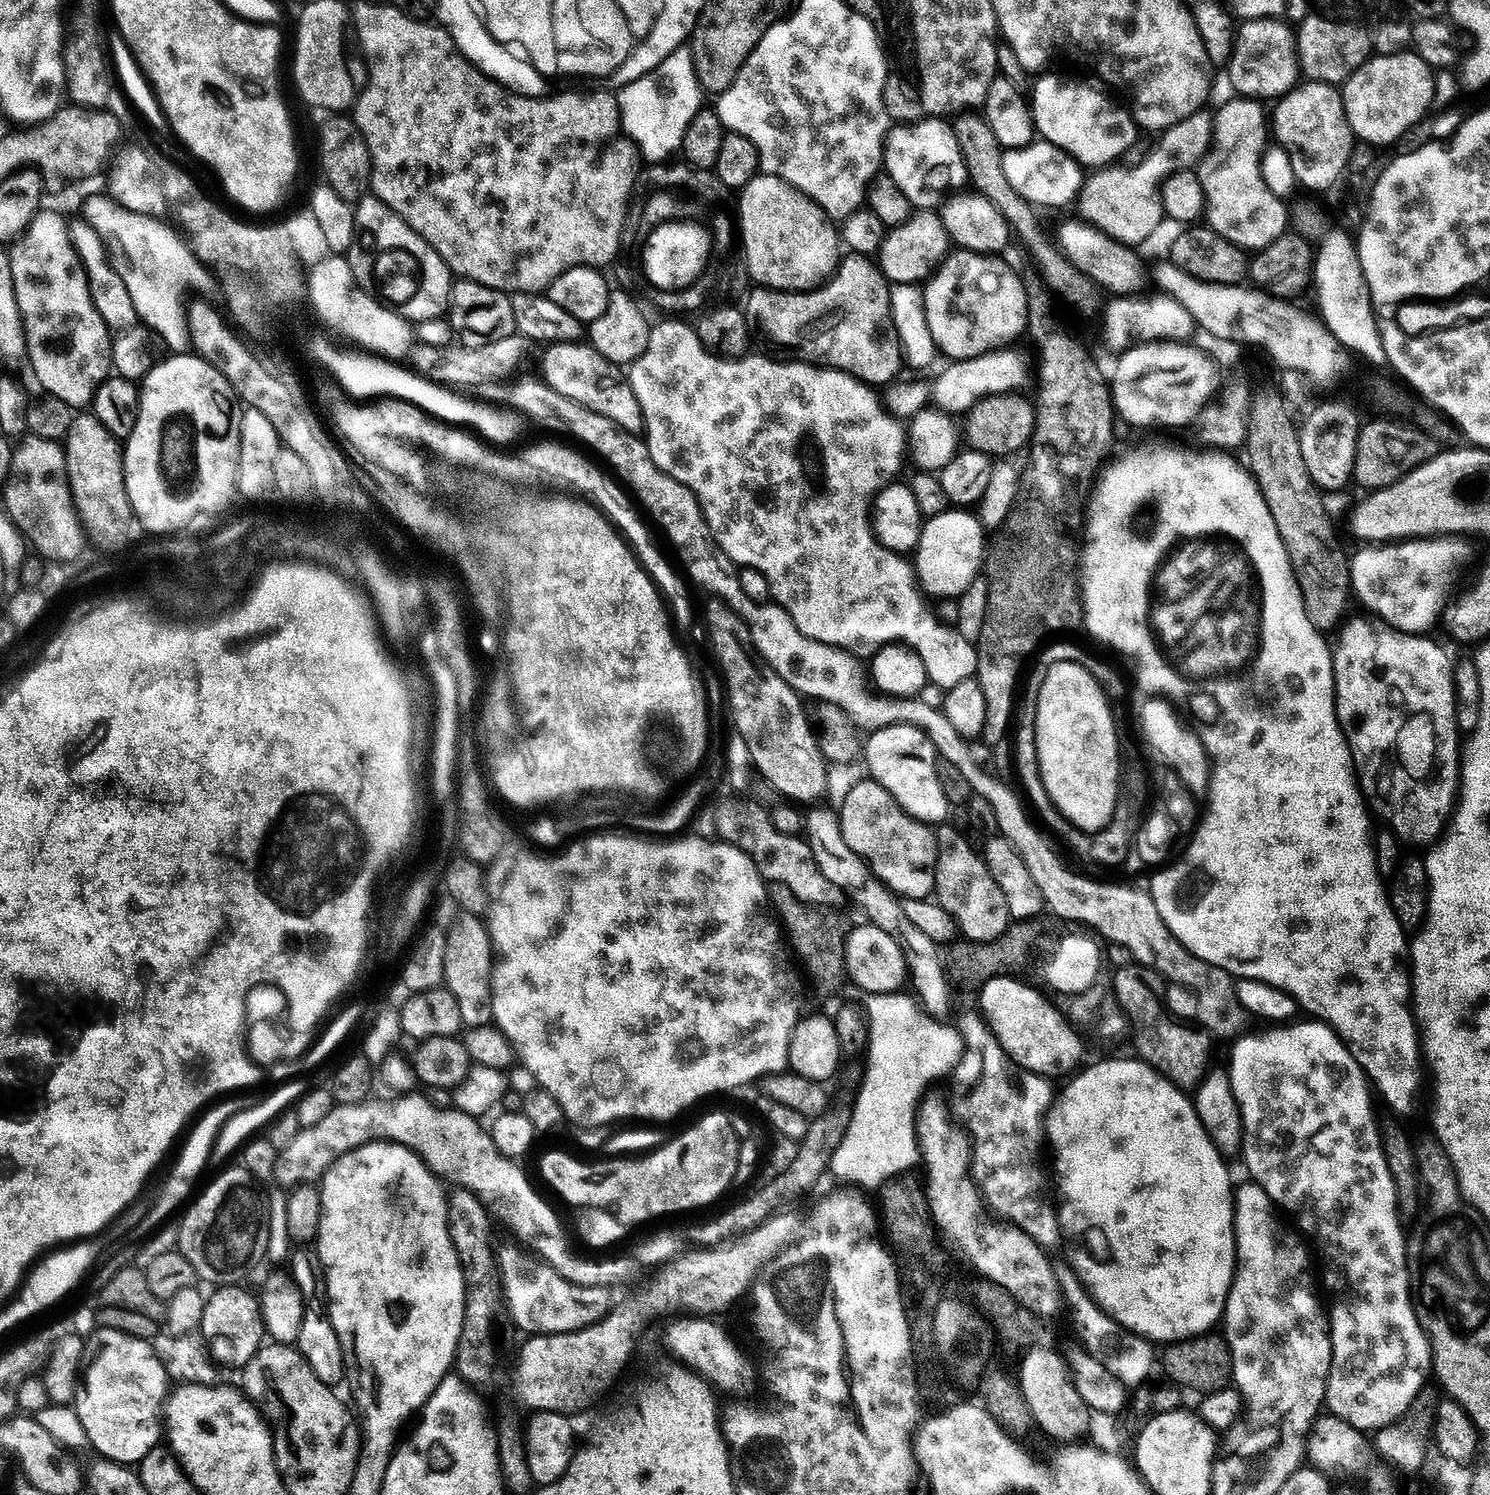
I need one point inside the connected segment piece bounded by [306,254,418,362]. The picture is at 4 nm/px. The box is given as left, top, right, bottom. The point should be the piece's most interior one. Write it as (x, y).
(343, 305)

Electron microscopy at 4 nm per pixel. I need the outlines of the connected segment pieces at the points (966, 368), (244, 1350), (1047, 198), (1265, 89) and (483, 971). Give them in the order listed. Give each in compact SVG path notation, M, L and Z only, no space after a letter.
M1012 348L996 349L972 359L951 361L930 386L931 403L951 416L966 413L977 400L992 394L1005 394L1020 390L1028 376L1026 366Z
M221 1284L211 1291L204 1301L199 1335L206 1341L208 1352L217 1365L224 1367L225 1364L228 1368L236 1368L235 1370L243 1369L244 1364L254 1358L254 1354L266 1340L257 1293L247 1292L240 1284Z
M1043 138L1032 141L1026 147L1005 149L1002 168L1010 186L1036 208L1058 208L1068 205L1071 201L1073 203L1079 197L1084 181L1082 166L1060 147Z
M1271 16L1244 20L1241 25L1236 28L1232 57L1226 65L1228 80L1236 91L1233 93L1261 102L1272 102L1285 96L1296 87L1302 76L1300 60L1296 57L1296 33L1293 25L1283 18Z
M457 911L456 919L444 933L446 954L444 955L444 983L450 994L454 994L454 1002L458 1002L458 1010L462 1013L464 1028L473 1028L493 1023L492 1018L492 939L488 937L488 925L477 913Z

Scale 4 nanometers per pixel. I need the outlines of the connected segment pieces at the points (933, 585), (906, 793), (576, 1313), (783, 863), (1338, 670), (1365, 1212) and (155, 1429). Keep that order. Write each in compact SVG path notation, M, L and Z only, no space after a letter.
M949 510L923 521L920 538L914 549L917 585L928 598L959 598L982 572L986 559L986 529L979 515L968 510Z
M891 724L867 733L862 744L862 764L868 767L867 775L890 790L894 802L924 824L937 825L949 819L950 806L938 782L938 757L930 738L909 724Z
M500 1248L500 1282L502 1300L512 1314L512 1320L524 1334L547 1334L550 1332L577 1332L596 1324L614 1307L612 1292L602 1286L578 1286L566 1282L553 1268L540 1266L532 1269L521 1249Z
M728 796L725 800L718 801L716 809L712 812L715 835L725 844L733 844L738 850L745 852L754 862L760 877L768 884L786 886L790 894L807 904L829 910L843 909L843 904L846 904L844 891L834 886L834 882L830 882L830 878L826 878L822 870L818 870L818 862L814 862L814 854L807 839L803 835L791 836L774 830L768 814L769 809L763 808L756 800Z
M1349 615L1339 625L1335 633L1337 644L1332 648L1332 673L1336 683L1336 717L1340 728L1344 731L1344 737L1348 739L1352 765L1356 768L1356 779L1360 782L1360 791L1370 801L1370 808L1385 820L1387 827L1399 837L1401 841L1409 840L1412 844L1424 844L1428 846L1443 833L1454 811L1454 805L1458 799L1458 785L1460 783L1460 762L1462 759L1462 736L1456 727L1456 691L1452 681L1453 661L1448 661L1448 656L1424 634L1415 632L1403 632L1397 628L1391 628L1385 620L1373 618L1371 615Z
M1304 1018L1301 1024L1296 1023L1272 1026L1269 1027L1272 1028L1269 1032L1256 1032L1250 1036L1242 1034L1231 1041L1232 1057L1228 1060L1226 1071L1242 1118L1240 1151L1244 1165L1248 1167L1249 1177L1258 1186L1262 1186L1266 1194L1270 1194L1277 1209L1285 1213L1288 1211L1296 1219L1295 1227L1305 1237L1312 1236L1311 1243L1314 1248L1316 1243L1316 1248L1320 1251L1320 1260L1324 1263L1324 1288L1332 1299L1332 1305L1329 1303L1326 1308L1331 1342L1331 1366L1327 1374L1327 1390L1324 1392L1325 1407L1331 1415L1342 1418L1348 1425L1363 1432L1374 1432L1399 1421L1407 1413L1415 1395L1425 1387L1424 1382L1427 1376L1429 1379L1431 1375L1432 1351L1412 1308L1412 1290L1408 1286L1408 1257L1404 1254L1392 1256L1392 1248L1398 1247L1399 1244L1401 1247L1402 1244L1402 1223L1396 1211L1394 1178L1391 1177L1390 1167L1380 1145L1378 1118L1372 1114L1373 1093L1370 1091L1370 1081L1350 1054L1350 1050L1336 1037L1336 1031L1331 1026L1315 1018Z
M97 1327L96 1333L91 1337L87 1337L84 1346L84 1363L82 1365L82 1394L77 1395L74 1401L74 1407L78 1414L78 1419L82 1421L82 1430L86 1430L86 1438L88 1439L89 1445L94 1449L97 1448L99 1455L105 1460L113 1460L115 1464L122 1464L125 1466L136 1466L139 1465L142 1457L145 1456L149 1450L157 1447L162 1440L162 1409L164 1401L170 1391L170 1381L166 1370L162 1366L162 1362L158 1362L158 1354L156 1353L155 1347L149 1341L138 1338L137 1336L131 1336L126 1334L122 1330L110 1330L109 1328Z

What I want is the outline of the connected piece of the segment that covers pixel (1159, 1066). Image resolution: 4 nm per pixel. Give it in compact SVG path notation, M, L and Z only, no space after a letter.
M1135 962L1129 963L1129 968L1115 969L1112 977L1113 990L1116 992L1117 1002L1121 1006L1131 1027L1144 1036L1136 1044L1139 1059L1161 1072L1166 1079L1171 1080L1181 1090L1195 1089L1209 1071L1208 1059L1212 1056L1214 1037L1207 1028L1199 1023L1179 1024L1176 1016L1164 1005L1165 977L1159 972L1153 972L1147 966Z

